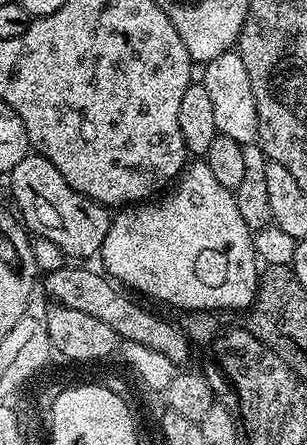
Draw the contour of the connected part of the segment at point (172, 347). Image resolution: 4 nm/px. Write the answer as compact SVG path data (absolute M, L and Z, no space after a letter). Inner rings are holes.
M66 264L61 269L43 277L42 286L52 300L59 305L75 308L88 316L102 321L114 329L117 337L123 341L142 344L151 350L158 351L177 366L192 353L187 333L160 318L138 303L134 302L125 291L114 285L103 273L90 272L84 268L76 268L74 264Z

